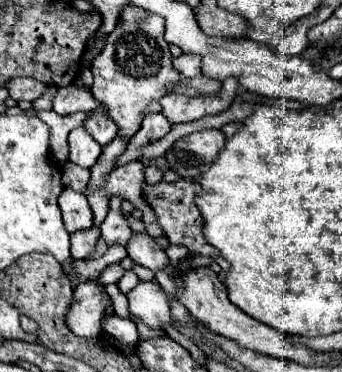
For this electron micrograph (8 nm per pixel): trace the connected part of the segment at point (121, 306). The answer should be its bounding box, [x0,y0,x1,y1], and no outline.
[106,283,130,317]

